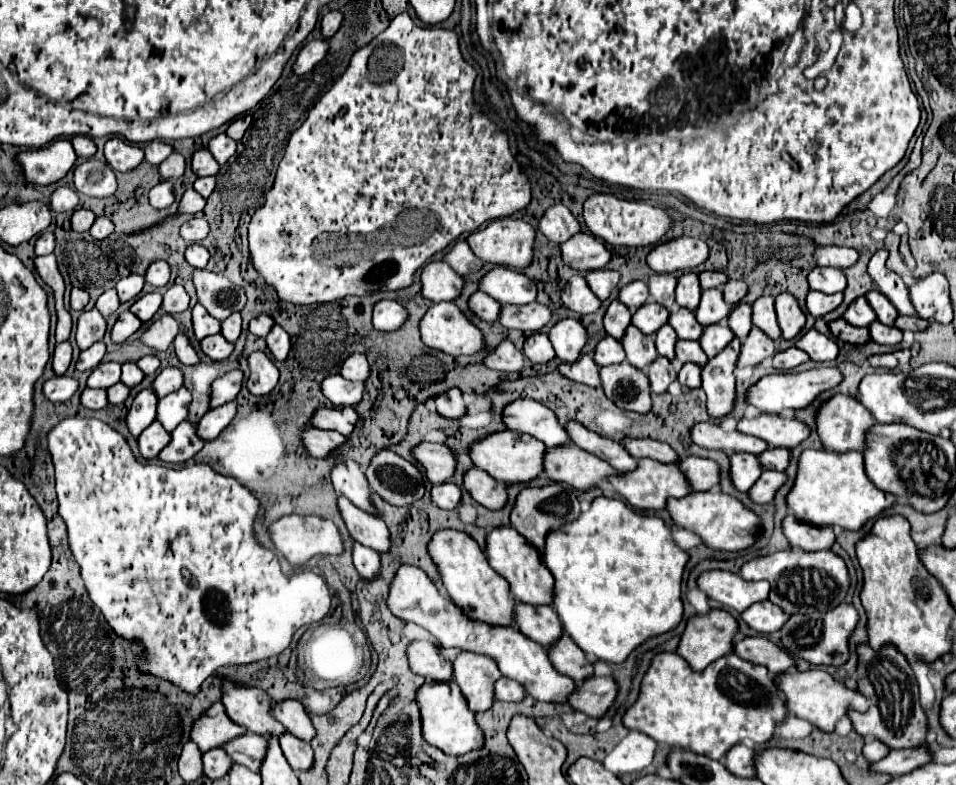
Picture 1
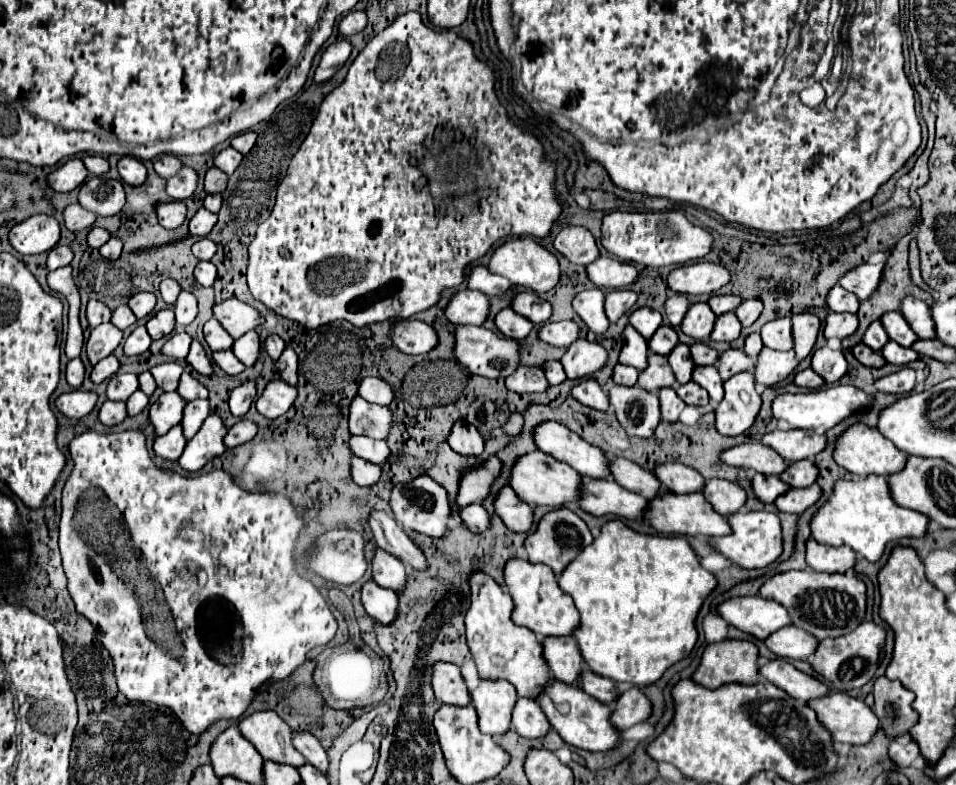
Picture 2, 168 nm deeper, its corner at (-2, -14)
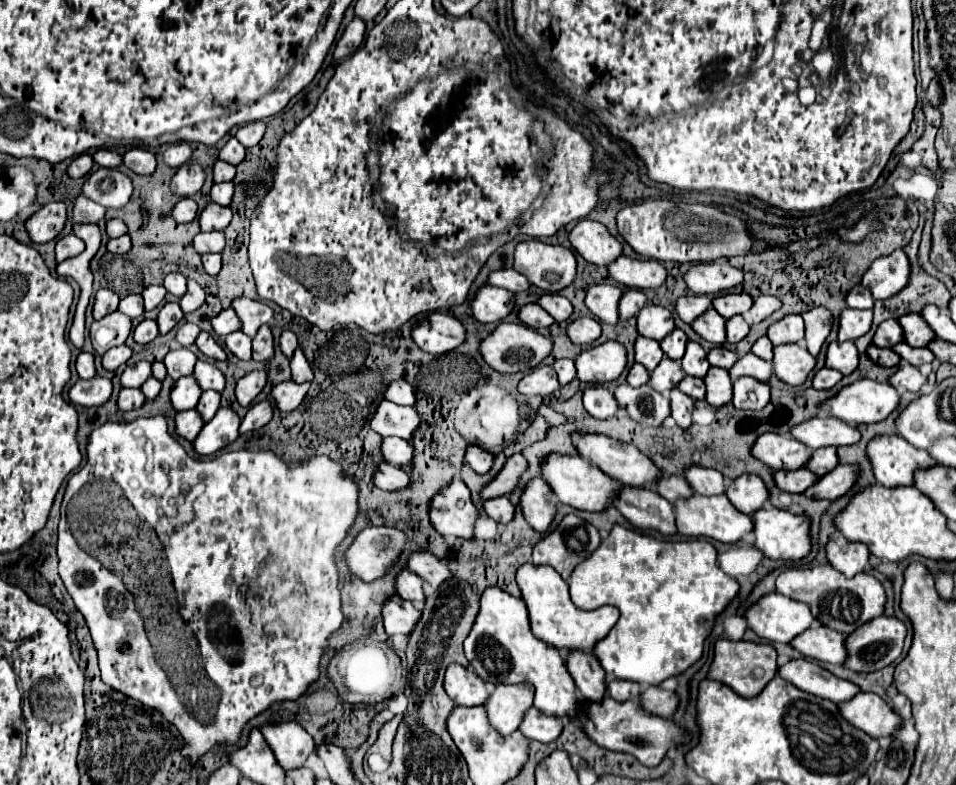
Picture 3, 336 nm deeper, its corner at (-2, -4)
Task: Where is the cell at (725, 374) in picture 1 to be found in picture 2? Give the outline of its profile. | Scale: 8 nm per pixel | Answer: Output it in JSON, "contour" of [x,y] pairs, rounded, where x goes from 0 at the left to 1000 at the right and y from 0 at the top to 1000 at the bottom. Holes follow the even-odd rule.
{"contour":[[[788,474],[765,479],[756,494],[758,504],[748,520],[748,545],[756,555],[773,555],[788,540],[796,517]]]}

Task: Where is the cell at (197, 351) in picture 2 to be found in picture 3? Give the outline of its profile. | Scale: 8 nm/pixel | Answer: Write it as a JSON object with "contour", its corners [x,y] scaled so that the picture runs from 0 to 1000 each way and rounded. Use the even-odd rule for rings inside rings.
{"contour":[[[210,423],[208,425],[208,431],[206,431],[206,443],[214,451],[214,454],[219,454],[219,456],[225,456],[225,459],[237,459],[237,451],[235,451],[235,446],[225,436],[225,431],[221,428],[221,425],[217,425],[217,423]]]}

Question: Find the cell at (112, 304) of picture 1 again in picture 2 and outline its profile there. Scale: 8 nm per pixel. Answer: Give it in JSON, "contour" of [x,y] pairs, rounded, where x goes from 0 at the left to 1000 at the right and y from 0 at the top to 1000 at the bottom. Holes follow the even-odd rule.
{"contour":[[[122,390],[118,395],[118,403],[116,403],[116,413],[120,413],[124,420],[131,420],[133,415],[137,415],[143,405],[139,403],[139,397],[135,395],[135,390]]]}

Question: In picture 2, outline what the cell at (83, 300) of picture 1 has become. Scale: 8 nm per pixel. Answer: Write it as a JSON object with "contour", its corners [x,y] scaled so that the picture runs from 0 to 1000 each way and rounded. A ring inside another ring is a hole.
{"contour":[[[93,382],[93,387],[91,387],[91,410],[93,410],[95,418],[99,418],[106,410],[114,410],[114,405],[116,405],[116,395],[110,387],[106,387],[104,382]]]}

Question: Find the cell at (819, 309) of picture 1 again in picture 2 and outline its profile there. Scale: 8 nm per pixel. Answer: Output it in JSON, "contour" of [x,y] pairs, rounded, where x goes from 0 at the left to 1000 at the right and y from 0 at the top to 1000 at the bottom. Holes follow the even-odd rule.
{"contour":[[[867,397],[865,405],[863,405],[863,418],[861,418],[861,425],[863,431],[884,431],[888,425],[892,425],[896,420],[899,410],[896,410],[896,403],[894,400],[876,400],[876,397]]]}

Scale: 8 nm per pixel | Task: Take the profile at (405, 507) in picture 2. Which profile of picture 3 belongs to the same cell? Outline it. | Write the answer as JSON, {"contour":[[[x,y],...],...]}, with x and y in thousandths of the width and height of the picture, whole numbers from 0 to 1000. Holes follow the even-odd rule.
{"contour":[[[476,609],[451,639],[451,668],[465,685],[495,685],[501,650],[493,637],[493,627],[482,609]]]}

